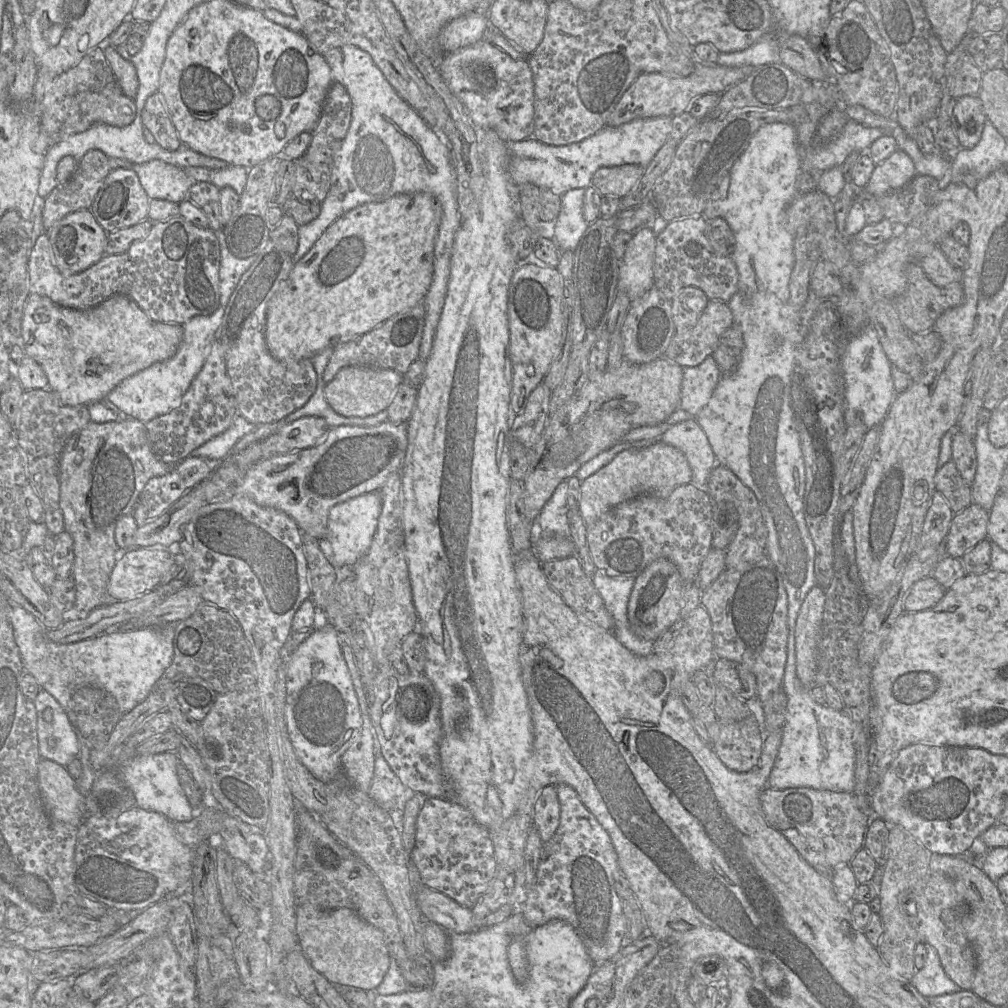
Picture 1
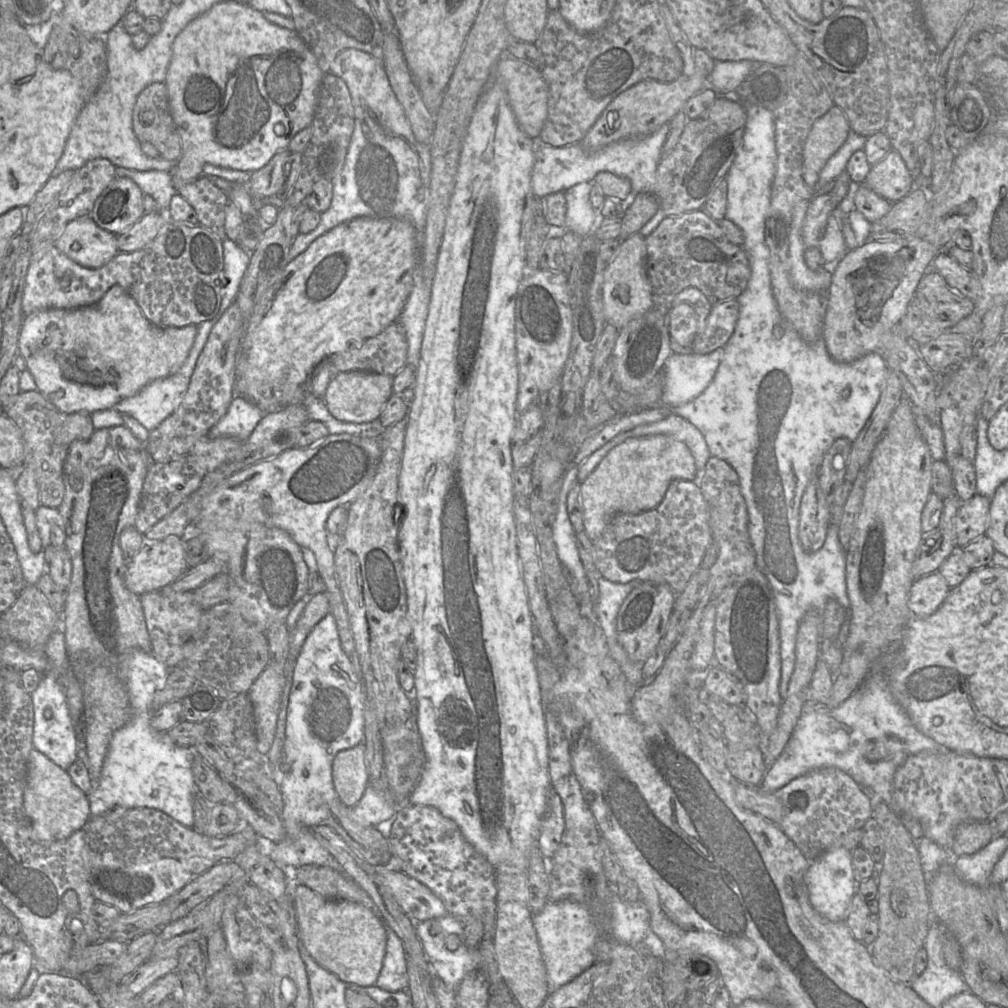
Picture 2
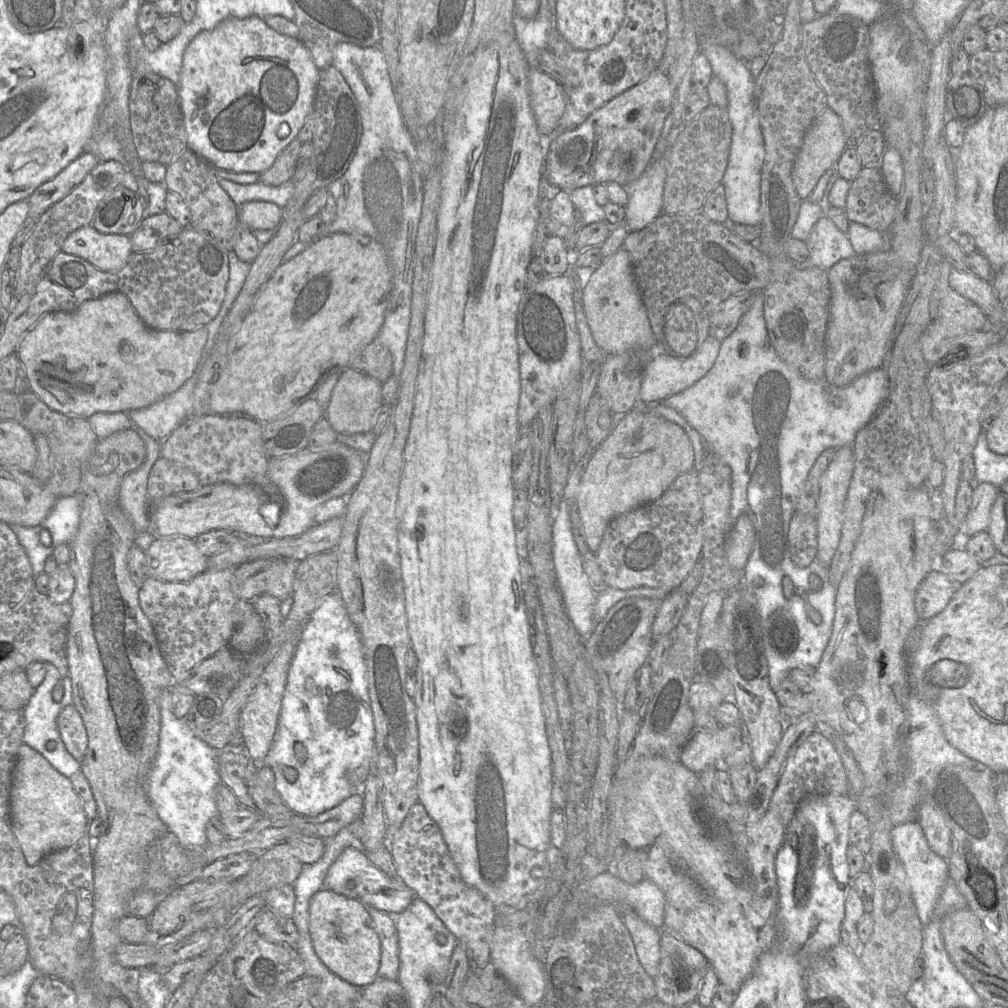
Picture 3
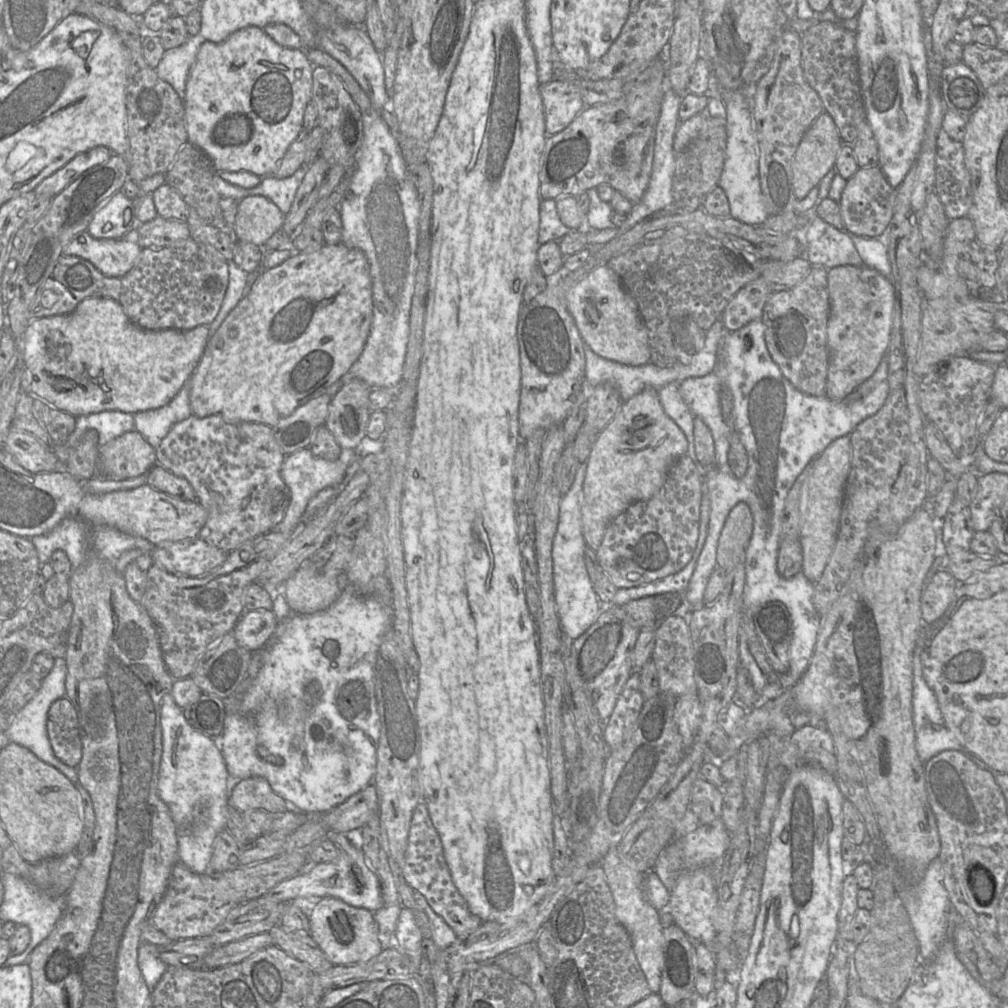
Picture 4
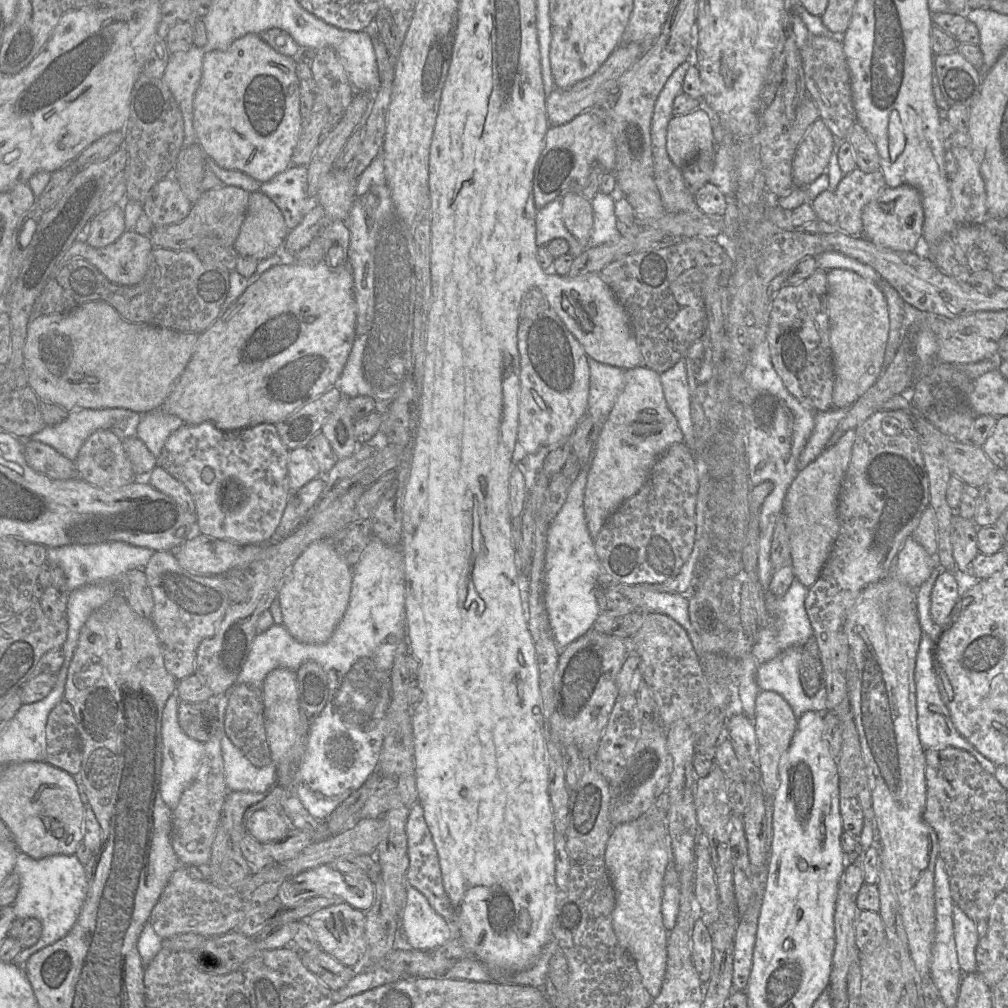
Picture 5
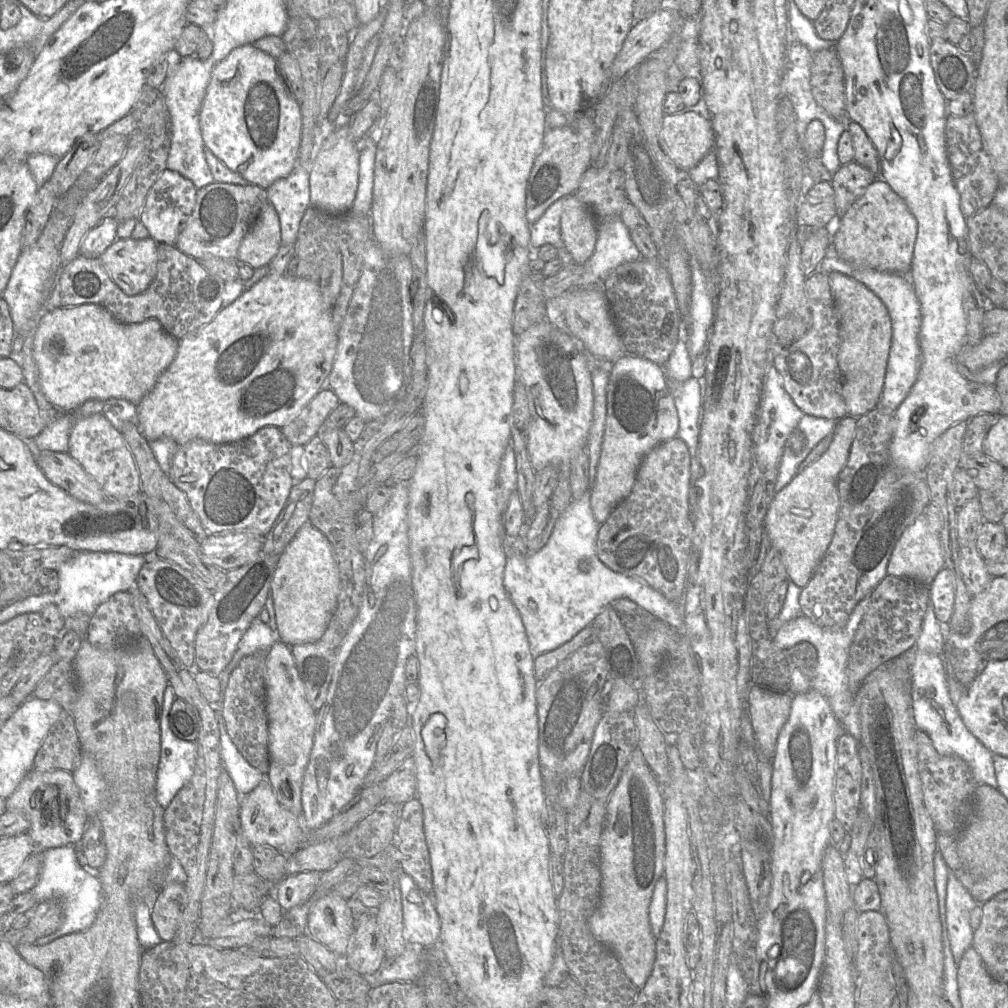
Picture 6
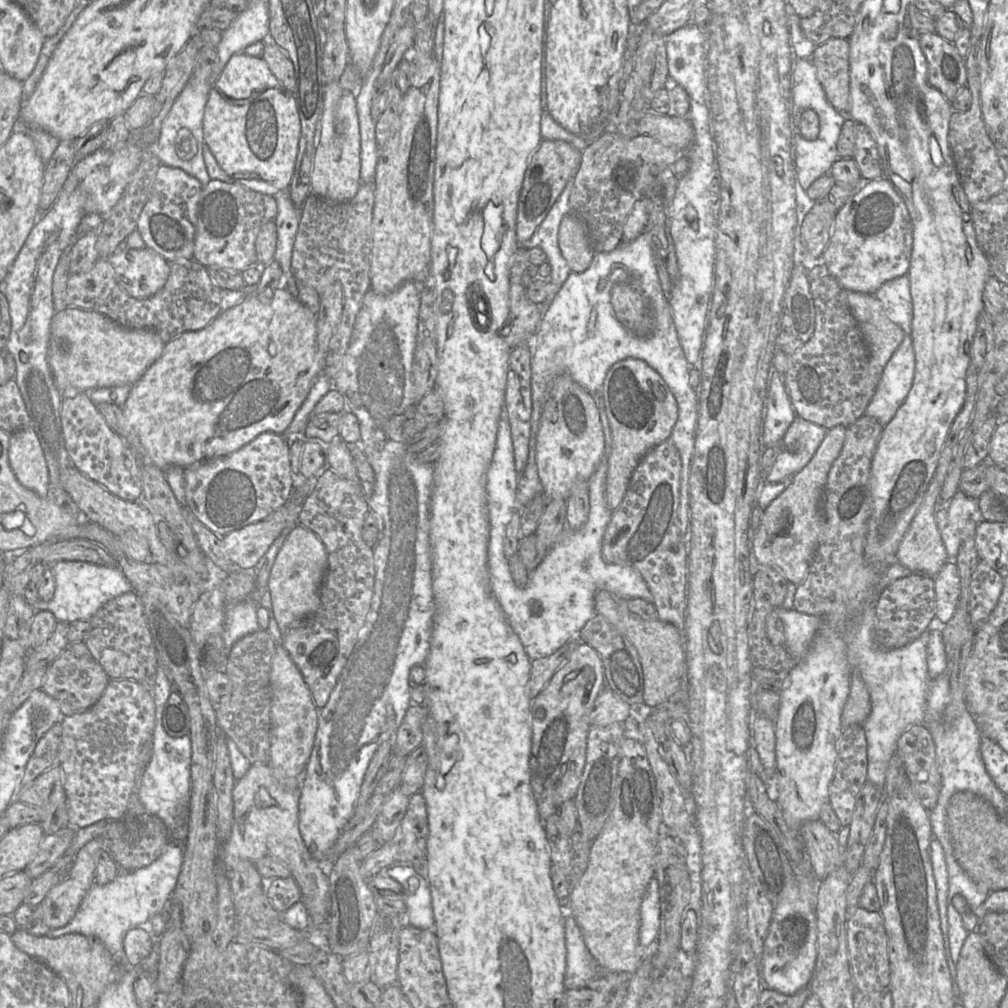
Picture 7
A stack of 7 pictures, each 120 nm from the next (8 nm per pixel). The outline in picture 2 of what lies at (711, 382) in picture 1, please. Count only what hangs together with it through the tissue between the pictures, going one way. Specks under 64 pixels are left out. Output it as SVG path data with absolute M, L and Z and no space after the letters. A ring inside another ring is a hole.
M723 349L704 355L671 354L661 370L663 406L680 406L702 394L713 380L722 356Z

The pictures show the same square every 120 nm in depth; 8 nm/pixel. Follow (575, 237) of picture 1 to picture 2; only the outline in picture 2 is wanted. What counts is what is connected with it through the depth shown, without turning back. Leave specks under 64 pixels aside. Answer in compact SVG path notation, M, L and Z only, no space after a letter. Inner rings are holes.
M582 182L567 189L564 193L567 203L564 228L584 238L593 232L602 218L590 201L591 183Z

